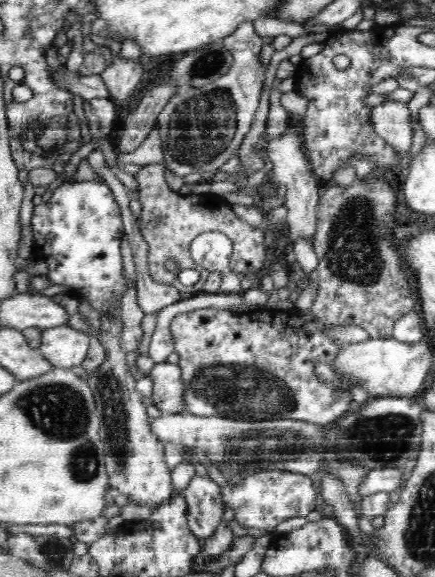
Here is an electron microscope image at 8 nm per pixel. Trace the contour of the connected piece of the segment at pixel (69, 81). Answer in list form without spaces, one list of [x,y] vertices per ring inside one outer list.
[[[65,65],[64,68],[65,71],[60,72],[49,69],[49,77],[53,82],[57,82],[57,86],[79,95],[84,100],[95,99],[95,97],[109,99],[109,90],[106,89],[101,74],[81,76],[70,72]]]

